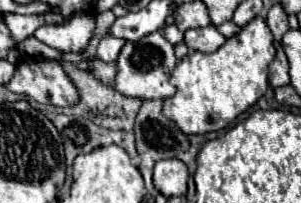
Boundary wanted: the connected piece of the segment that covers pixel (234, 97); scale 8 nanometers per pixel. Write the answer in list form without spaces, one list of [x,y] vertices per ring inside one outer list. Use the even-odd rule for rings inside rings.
[[[261,17],[247,23],[215,53],[189,51],[171,73],[171,83],[177,87],[177,93],[171,99],[163,99],[163,115],[167,115],[185,135],[205,135],[225,129],[267,91],[267,67],[273,57],[273,35]]]

